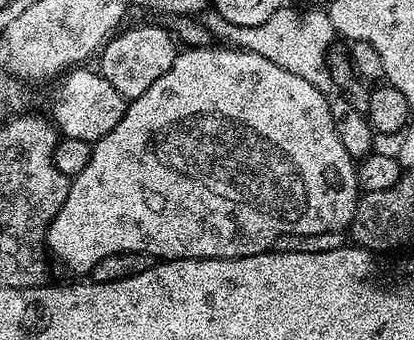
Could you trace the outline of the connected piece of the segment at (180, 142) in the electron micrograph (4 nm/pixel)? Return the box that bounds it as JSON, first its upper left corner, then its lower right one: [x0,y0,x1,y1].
[45,47,359,274]

